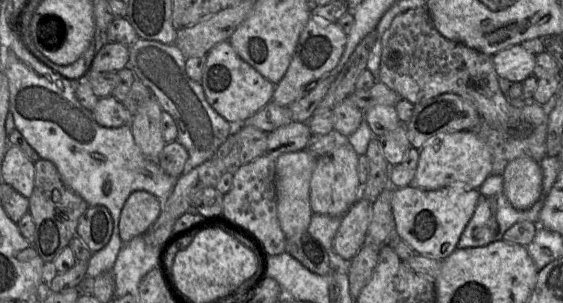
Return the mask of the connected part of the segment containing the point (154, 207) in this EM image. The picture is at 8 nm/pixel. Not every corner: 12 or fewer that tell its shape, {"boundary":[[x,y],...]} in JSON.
{"boundary":[[147,191],[129,195],[118,225],[123,243],[144,235],[162,211]]}

